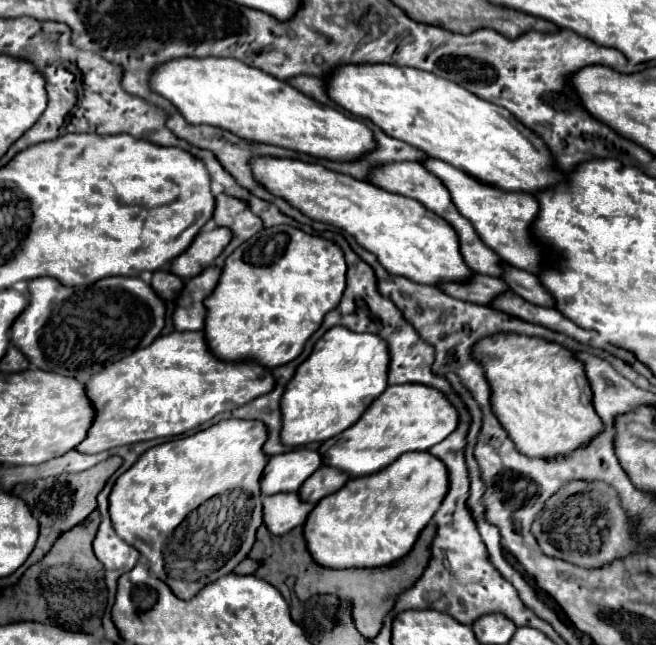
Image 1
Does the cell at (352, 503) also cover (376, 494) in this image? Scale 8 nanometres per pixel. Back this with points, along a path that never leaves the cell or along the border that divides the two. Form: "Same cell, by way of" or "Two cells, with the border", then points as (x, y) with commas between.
Same cell, by way of (364, 493)

